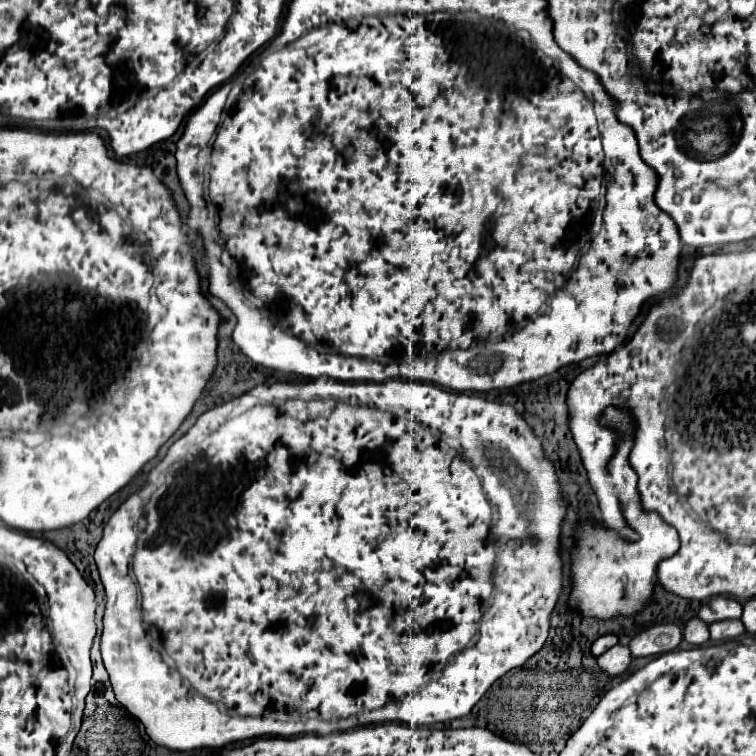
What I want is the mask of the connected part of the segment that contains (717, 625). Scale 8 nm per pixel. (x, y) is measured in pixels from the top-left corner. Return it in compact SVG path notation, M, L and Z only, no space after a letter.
M721 620L721 622L713 622L709 626L711 630L711 640L719 642L719 640L727 640L727 638L737 638L745 632L743 622L741 620Z

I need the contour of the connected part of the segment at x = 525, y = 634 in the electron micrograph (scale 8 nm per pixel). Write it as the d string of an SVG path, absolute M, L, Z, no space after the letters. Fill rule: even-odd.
M319 377L319 378L317 378L317 379L314 379L314 380L311 380L311 381L305 381L305 382L298 382L298 383L292 383L292 382L275 382L275 383L273 383L273 384L260 384L260 385L258 385L258 386L257 386L257 387L255 387L255 388L253 388L253 389L252 389L252 390L250 390L250 391L248 391L248 392L246 392L246 393L245 393L245 394L243 394L243 395L241 395L241 396L239 396L239 397L236 397L236 398L233 398L233 399L232 399L232 400L230 400L230 401L228 401L228 402L225 402L225 403L223 403L223 404L221 404L221 405L218 405L218 406L215 406L215 407L213 407L213 408L211 408L211 410L209 410L209 412L205 412L205 414L203 414L203 416L199 416L199 418L197 418L197 422L195 422L195 424L194 424L194 425L193 425L193 426L192 426L192 427L191 427L191 428L190 428L190 429L189 429L189 430L188 430L188 431L187 431L187 433L186 433L186 434L185 434L185 435L183 435L183 436L182 436L182 437L181 437L181 438L179 438L179 440L175 440L175 446L173 446L173 448L171 448L171 446L169 446L169 450L173 450L173 452L169 452L169 456L167 456L167 474L165 474L165 486L167 486L167 490L165 490L165 492L163 492L163 494L161 494L161 498L159 498L159 502L157 502L157 506L155 506L155 508L157 508L157 514L159 514L159 526L157 526L157 532L155 532L155 534L153 534L153 536L151 536L151 538L149 538L149 540L141 540L141 542L139 542L139 544L137 544L137 536L135 536L135 534L137 534L137 520L139 520L139 518L141 518L141 512L143 512L143 506L145 506L145 500L143 500L143 498L141 498L141 496L139 496L139 494L133 494L133 496L129 496L129 498L127 498L127 500L125 500L125 502L123 502L123 504L121 504L121 506L119 506L119 508L117 508L117 510L115 510L115 514L113 514L113 516L111 516L111 518L109 518L109 522L107 522L107 524L105 524L105 530L103 530L103 538L101 538L101 542L99 542L99 544L97 544L97 550L95 550L95 562L97 562L97 568L101 568L101 582L103 582L103 586L105 586L105 594L107 594L107 610L105 610L105 618L103 618L103 636L101 636L101 656L103 656L103 664L105 664L105 668L107 668L107 672L109 672L109 678L111 678L111 686L113 686L113 692L115 692L115 698L117 698L117 702L119 702L119 704L123 704L123 706L125 706L125 708L127 708L127 710L129 710L129 712L131 712L131 714L133 714L133 716L135 716L135 718L137 718L137 720L139 720L139 722L141 722L141 724L143 724L143 726L145 726L145 732L147 732L147 734L149 734L149 738L151 738L151 740L153 740L153 742L157 742L157 744L159 744L159 746L165 746L165 748L168 748L168 749L170 749L170 750L174 750L174 751L181 751L181 752L187 752L187 751L195 751L195 750L197 750L197 749L201 749L201 748L223 748L223 746L227 746L227 744L233 744L233 742L239 742L239 740L247 740L247 738L257 738L257 736L285 736L285 738L287 738L287 736L293 736L293 730L295 730L295 724L297 724L297 732L295 732L295 734L303 734L303 732L315 732L315 734L329 734L329 732L335 732L335 730L347 730L347 728L355 728L355 726L365 726L365 724L379 724L379 722L405 722L405 724L409 724L409 726L411 726L411 727L412 727L412 728L415 728L415 727L418 727L418 726L429 726L429 724L437 724L437 722L447 722L447 720L453 720L453 718L461 718L461 716L465 716L465 714L469 714L469 712L471 712L471 708L473 708L473 706L475 706L475 704L477 704L477 702L479 702L479 698L481 698L481 696L483 696L483 694L485 694L485 692L487 692L487 690L489 690L489 686L491 686L491 684L493 684L493 682L495 682L495 680L497 680L497 678L499 678L499 676L503 676L503 674L505 674L505 672L509 672L509 670L511 670L511 668L517 668L517 666L523 666L523 664L525 664L525 662L527 662L527 658L531 658L531 656L533 656L533 654L535 654L535 652L539 652L539 650L541 650L541 648L543 648L543 644L545 644L545 640L547 640L547 632L549 632L549 614L551 614L551 610L553 610L553 608L555 608L555 602L557 602L557 598L559 598L559 592L561 592L561 560L559 560L559 554L557 554L557 550L559 550L559 534L561 534L561 532L559 532L559 528L561 528L561 522L563 522L563 516L565 516L565 502L563 502L563 498L561 498L561 496L559 496L559 484L557 484L557 476L555 476L555 468L553 468L553 462L551 462L551 460L549 460L549 458L545 458L545 454L543 454L543 448L541 448L541 442L539 442L539 440L537 440L537 438L535 438L535 434L533 434L533 430L531 430L531 428L529 428L529 426L527 426L527 422L525 422L525 420L523 420L523 418L521 418L521 416L519 416L519 414L517 414L517 412L515 412L515 408L511 408L511 406L505 406L505 404L502 404L502 403L499 403L499 402L487 402L487 400L483 400L483 398L477 398L477 396L476 396L476 395L473 395L473 394L470 394L470 395L469 395L469 393L467 393L467 392L456 392L456 394L455 394L455 391L447 391L447 390L443 390L443 388L439 388L439 386L433 386L433 384L425 384L425 382L410 382L410 381L409 381L409 380L393 380L393 379L389 379L389 380L387 380L387 381L386 381L386 382L385 382L385 381L384 381L384 382L381 382L381 383L375 383L375 382L370 382L370 381L365 381L365 382L343 382L343 381L340 381L340 382L339 382L339 380L335 380L335 379L332 379L332 378L328 378L328 377ZM129 564L131 564L131 568L133 568L133 574L135 574L135 580L137 580L137 584L139 584L139 592L141 592L141 602L139 602L139 598L137 598L137 584L135 584L135 580L133 580L133 576L131 576L131 572L129 572ZM143 620L145 620L145 624L147 624L147 626L155 626L155 628L157 628L157 630L159 630L159 634L160 634L160 646L158 646L158 650L157 650L157 648L153 648L153 646L151 646L151 643L149 643L149 640L147 640L147 638L146 638L146 636L145 636L145 633L146 633L146 629L147 629L147 628L146 628L146 627L145 627L145 626L144 626L144 621L143 621ZM231 710L235 710L235 712L237 712L237 714L239 714L239 716L241 716L241 718L239 718L239 720L231 720Z

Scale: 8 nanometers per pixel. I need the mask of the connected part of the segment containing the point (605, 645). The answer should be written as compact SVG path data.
M605 634L605 636L601 636L601 638L597 638L597 640L593 642L591 652L593 652L593 656L597 658L597 656L601 656L605 650L613 648L615 644L617 644L617 636L615 636L615 634Z

